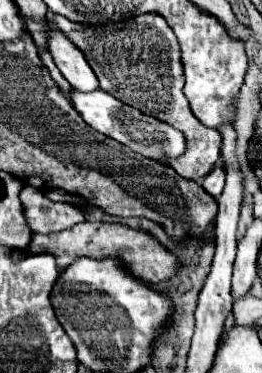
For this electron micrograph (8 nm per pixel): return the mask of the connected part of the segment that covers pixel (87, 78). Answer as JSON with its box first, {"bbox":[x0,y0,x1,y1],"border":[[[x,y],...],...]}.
{"bbox":[49,22,99,92],"border":[[[49,22],[49,52],[53,54],[53,60],[61,74],[67,78],[67,82],[81,92],[93,92],[99,88],[99,80],[93,74],[91,66],[87,64],[83,52],[71,44],[53,22]]]}

